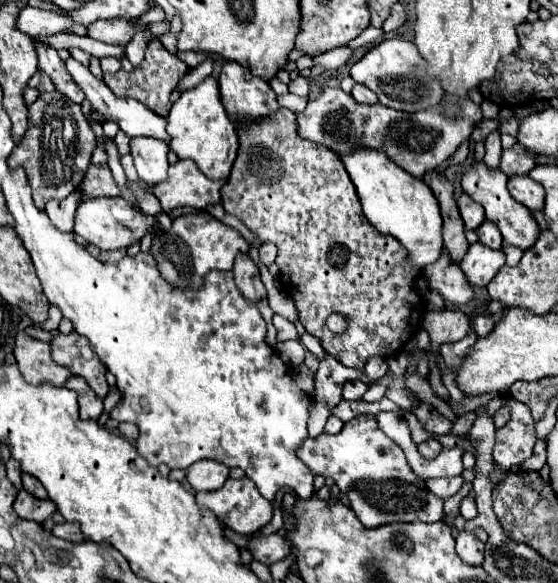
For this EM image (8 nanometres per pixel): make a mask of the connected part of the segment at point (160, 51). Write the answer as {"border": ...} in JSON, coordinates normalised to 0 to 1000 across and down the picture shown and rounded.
{"border":[[[285,67],[267,70],[263,87],[260,87],[260,101],[253,111],[246,111],[238,122],[224,122],[213,118],[210,125],[188,125],[185,139],[195,146],[195,153],[210,163],[210,166],[235,166],[253,173],[260,184],[267,184],[271,190],[278,190],[289,201],[303,197],[306,187],[306,156],[317,149],[317,142],[335,129],[339,115],[317,101],[314,94],[306,94],[292,74]]]}

